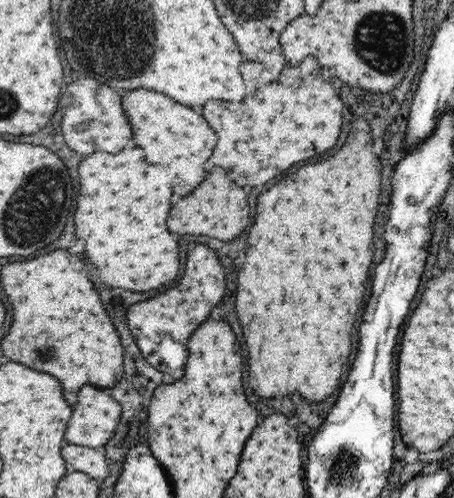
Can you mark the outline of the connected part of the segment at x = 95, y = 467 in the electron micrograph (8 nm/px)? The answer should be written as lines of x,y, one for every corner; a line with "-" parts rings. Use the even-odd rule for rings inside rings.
66,444
62,446
62,458
74,471
86,473
98,482
109,475
109,464
101,448
84,448

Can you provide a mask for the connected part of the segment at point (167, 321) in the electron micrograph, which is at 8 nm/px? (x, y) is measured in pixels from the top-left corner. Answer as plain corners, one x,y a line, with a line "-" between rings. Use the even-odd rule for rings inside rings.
194,244
188,250
186,270
178,286
158,294
156,298
150,298
146,302
132,304
126,312
126,320
130,326
130,332
142,352
142,356
158,372
174,376
176,380
184,376
184,364
188,358
188,350
182,350
187,346
190,335
202,324
204,318
208,318
210,310
222,300
224,296
224,272
220,266
220,260
216,252
204,244
-
172,346
178,346
172,350

